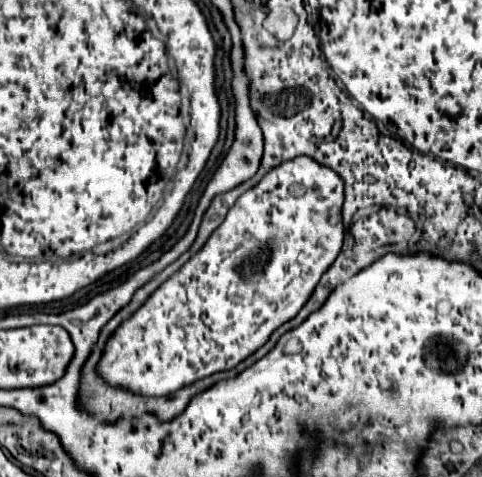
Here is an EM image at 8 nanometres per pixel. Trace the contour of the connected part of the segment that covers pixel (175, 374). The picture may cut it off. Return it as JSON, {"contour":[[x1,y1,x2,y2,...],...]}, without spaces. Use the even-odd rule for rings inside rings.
{"contour":[[297,156,289,162,283,162,281,166,273,168,255,188,247,190,235,206,229,210,225,222,211,234,211,238,205,242,205,246,187,262,181,266,179,272,175,272,165,284,161,284,159,290,153,292,153,296,129,318,125,320,115,334,109,338,105,346,105,354,101,356,99,362,99,374,111,384,111,386,121,386,127,388,135,394,145,394,145,396,165,396,171,392,177,392,183,386,189,386,205,376,211,376,221,370,231,370,235,368,241,360,245,360,249,354,253,354,257,348,261,348,273,330,277,330,281,324,289,322,309,300,313,288,317,286,319,278,323,272,335,262,341,246,343,246,343,224,341,224,341,206,343,206,343,180,339,174,335,174,331,168,325,168,317,164,313,158,307,156]]}

